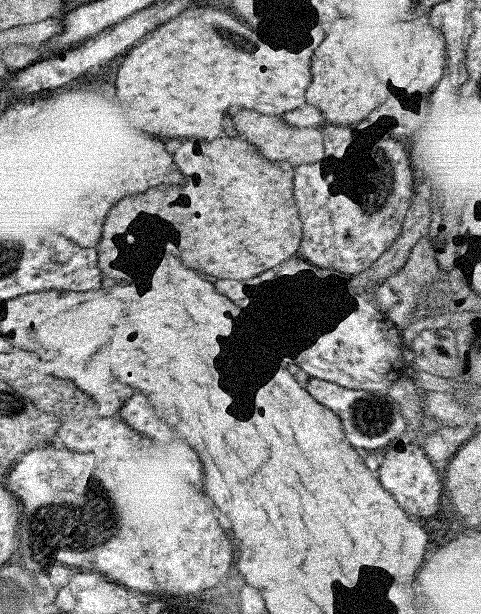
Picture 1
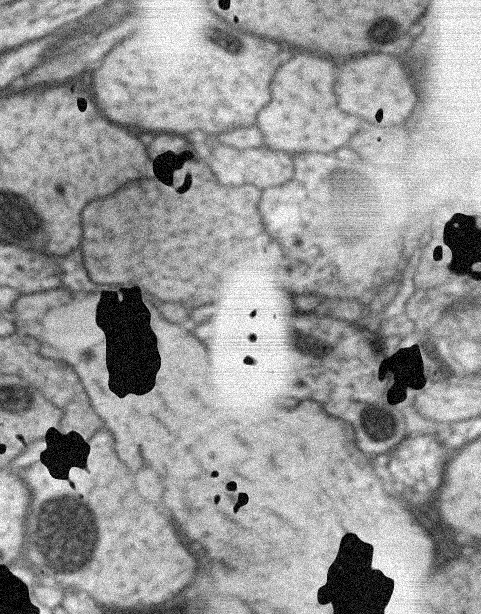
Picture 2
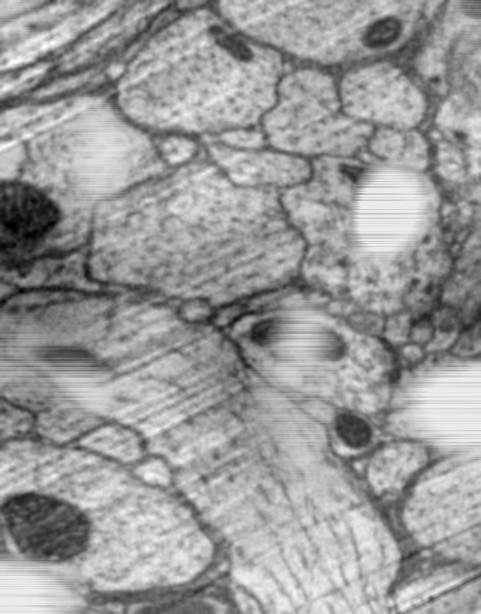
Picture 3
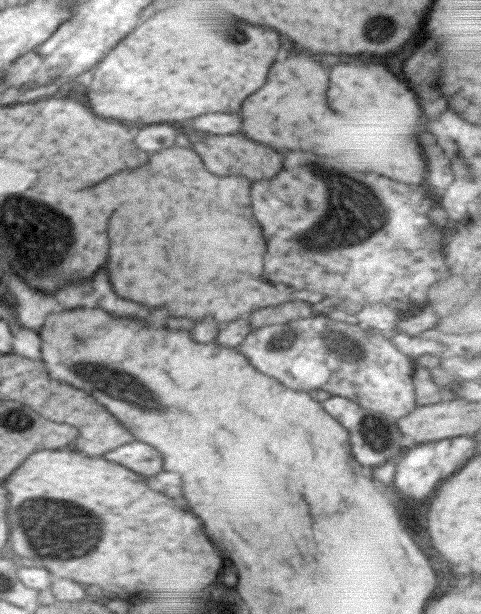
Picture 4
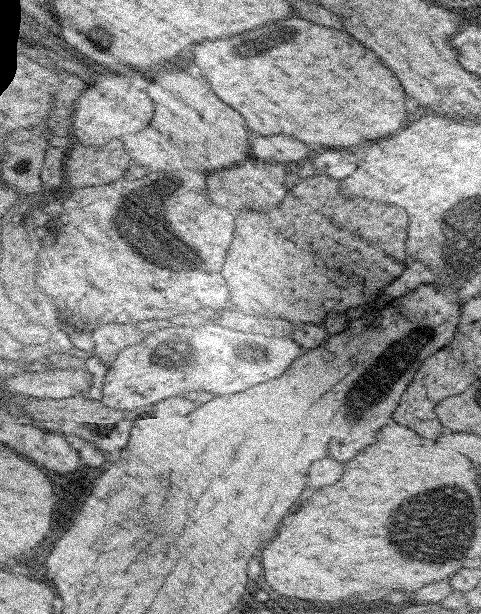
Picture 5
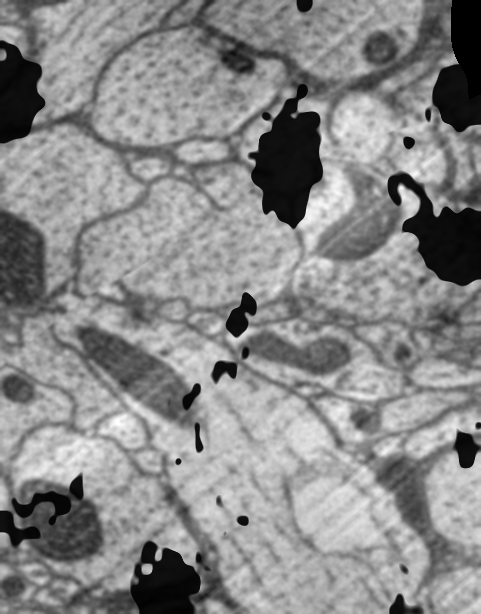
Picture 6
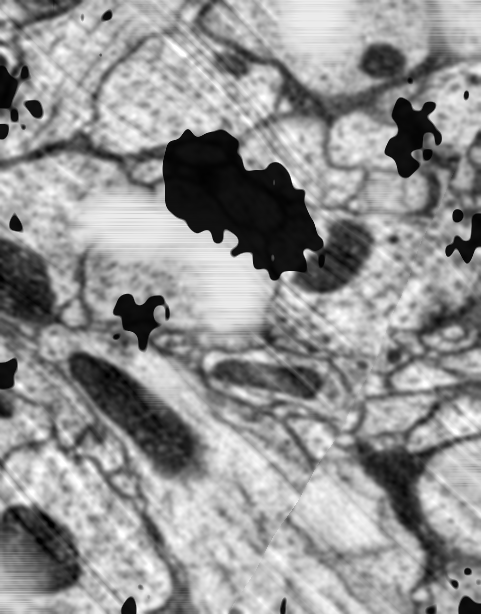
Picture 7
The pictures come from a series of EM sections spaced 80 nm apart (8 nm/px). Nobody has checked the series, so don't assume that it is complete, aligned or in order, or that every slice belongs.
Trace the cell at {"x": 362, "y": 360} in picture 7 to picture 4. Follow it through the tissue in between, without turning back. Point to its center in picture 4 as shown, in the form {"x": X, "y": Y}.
{"x": 377, "y": 318}

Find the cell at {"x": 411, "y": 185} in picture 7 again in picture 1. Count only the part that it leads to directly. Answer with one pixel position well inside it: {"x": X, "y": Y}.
{"x": 404, "y": 119}

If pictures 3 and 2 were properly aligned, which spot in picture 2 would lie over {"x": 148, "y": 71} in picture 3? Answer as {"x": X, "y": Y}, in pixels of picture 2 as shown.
{"x": 126, "y": 71}

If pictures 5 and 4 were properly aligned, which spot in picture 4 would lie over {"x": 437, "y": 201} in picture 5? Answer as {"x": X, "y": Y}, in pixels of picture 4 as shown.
{"x": 79, "y": 214}

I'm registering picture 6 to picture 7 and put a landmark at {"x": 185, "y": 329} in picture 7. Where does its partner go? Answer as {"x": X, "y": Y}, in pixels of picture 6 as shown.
{"x": 207, "y": 310}

